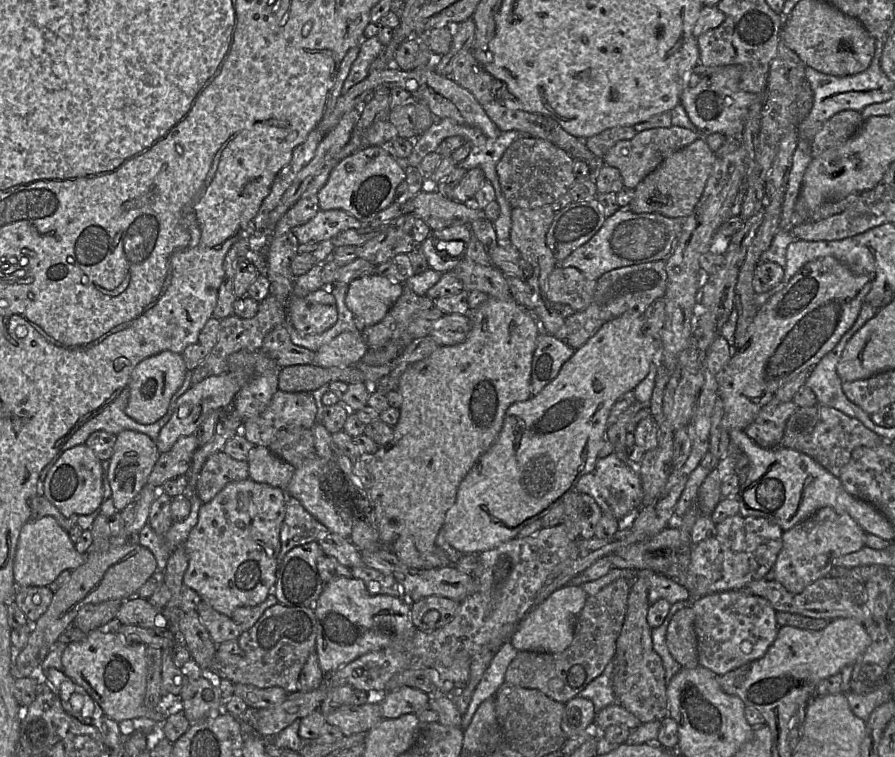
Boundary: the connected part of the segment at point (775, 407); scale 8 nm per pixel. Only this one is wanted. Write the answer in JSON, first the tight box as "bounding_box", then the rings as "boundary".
{"bounding_box":[744,396,799,448],"boundary":[[[775,396],[764,406],[744,431],[756,444],[764,448],[781,447],[785,426],[799,406],[795,402],[782,402]]]}

